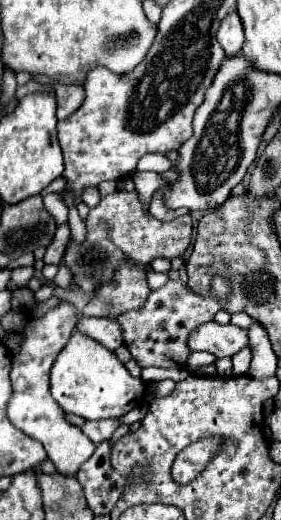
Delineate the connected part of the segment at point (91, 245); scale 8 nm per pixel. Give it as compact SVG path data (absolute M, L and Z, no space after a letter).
M115 190L113 194L99 200L95 208L89 210L85 218L87 236L85 242L75 244L69 238L67 250L63 254L63 264L69 268L73 282L85 292L93 294L105 282L111 282L113 274L119 270L123 262L149 266L155 258L173 260L181 256L187 246L191 244L191 216L179 216L171 222L161 222L149 212L143 210L143 204L137 192L121 192Z

